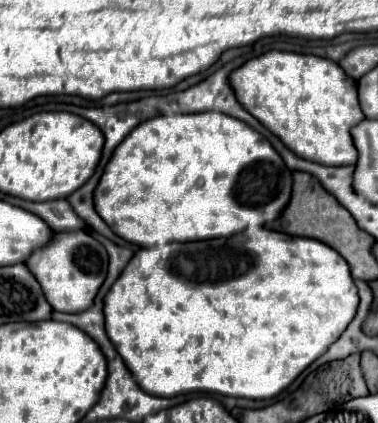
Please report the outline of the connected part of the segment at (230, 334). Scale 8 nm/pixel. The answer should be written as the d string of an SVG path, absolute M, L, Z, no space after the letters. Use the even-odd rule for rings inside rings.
M250 229L234 233L230 237L216 237L210 241L196 241L196 243L166 243L162 247L140 249L122 275L116 279L112 289L104 299L104 313L106 313L106 333L110 333L110 341L114 341L118 353L126 361L128 369L134 373L134 379L142 389L156 397L174 397L178 393L188 391L214 391L220 395L230 397L244 397L244 399L270 399L284 391L308 365L312 365L318 357L322 357L332 343L344 333L358 311L358 287L354 285L354 277L350 273L350 265L346 259L334 251L330 245L310 239L310 237L292 237L280 231Z

